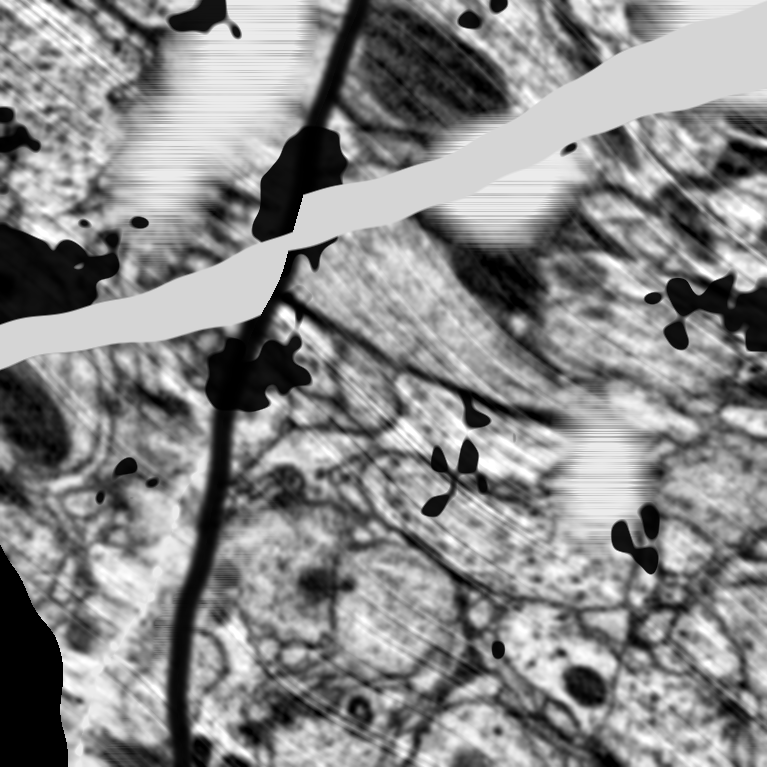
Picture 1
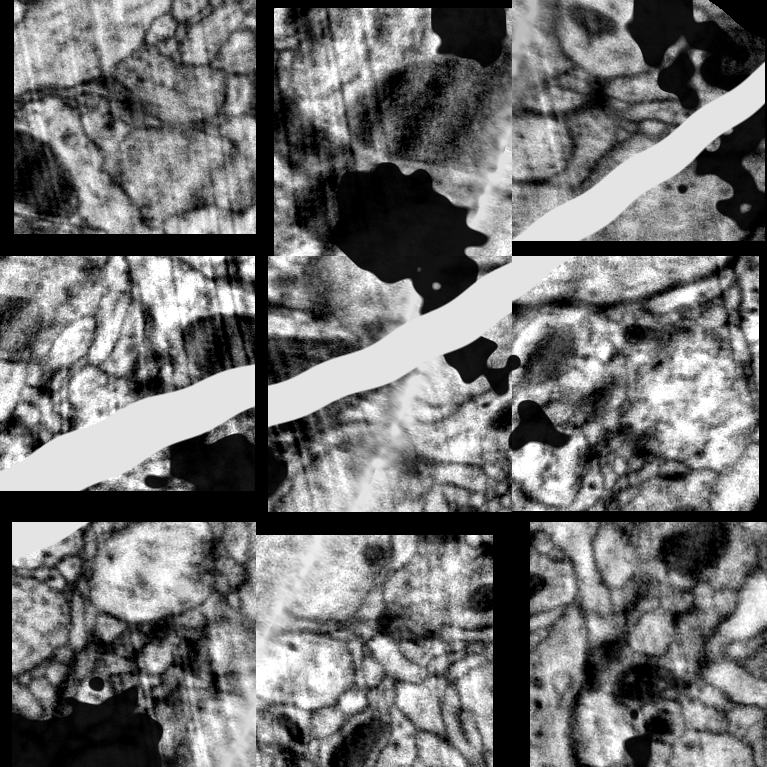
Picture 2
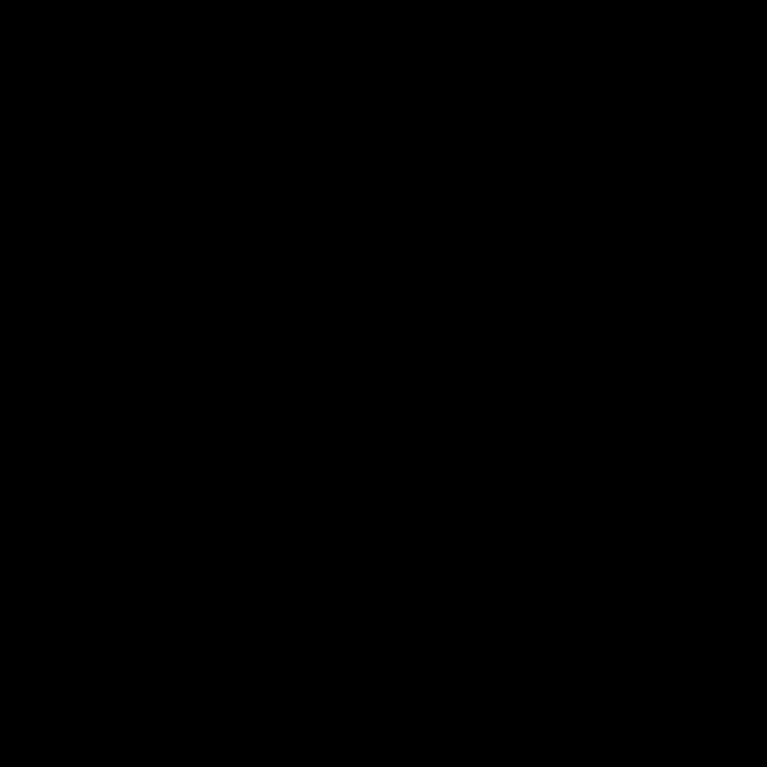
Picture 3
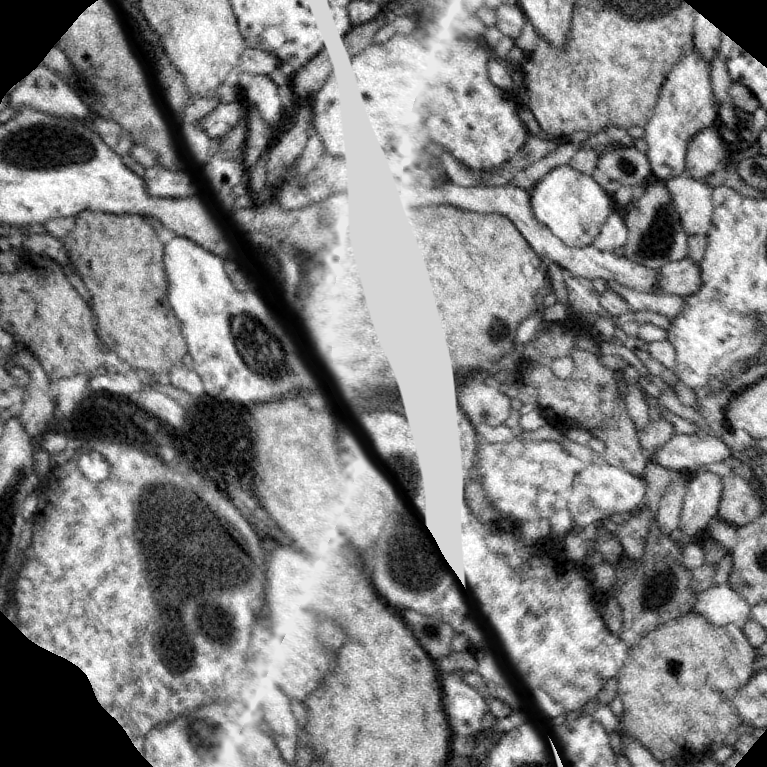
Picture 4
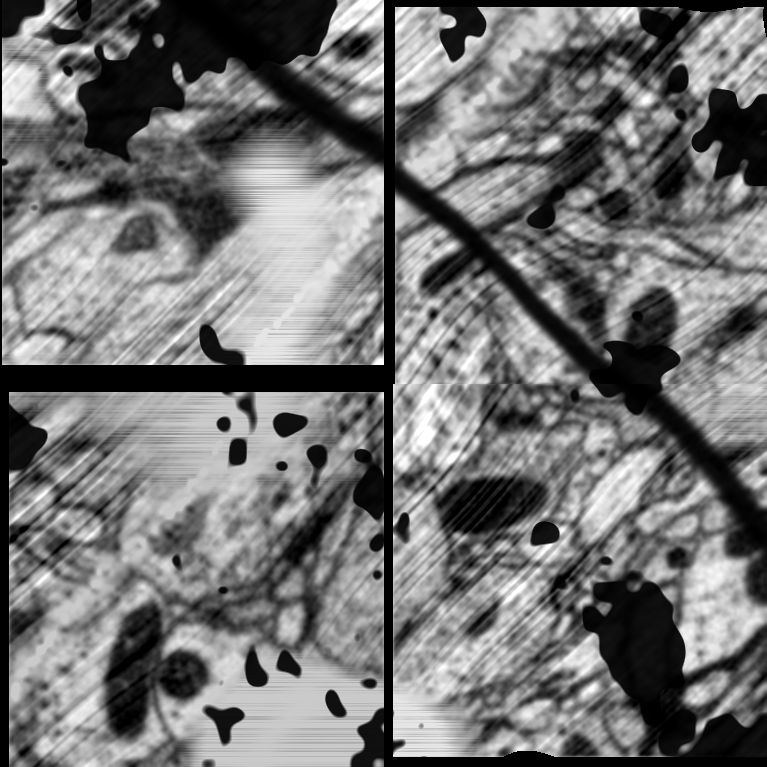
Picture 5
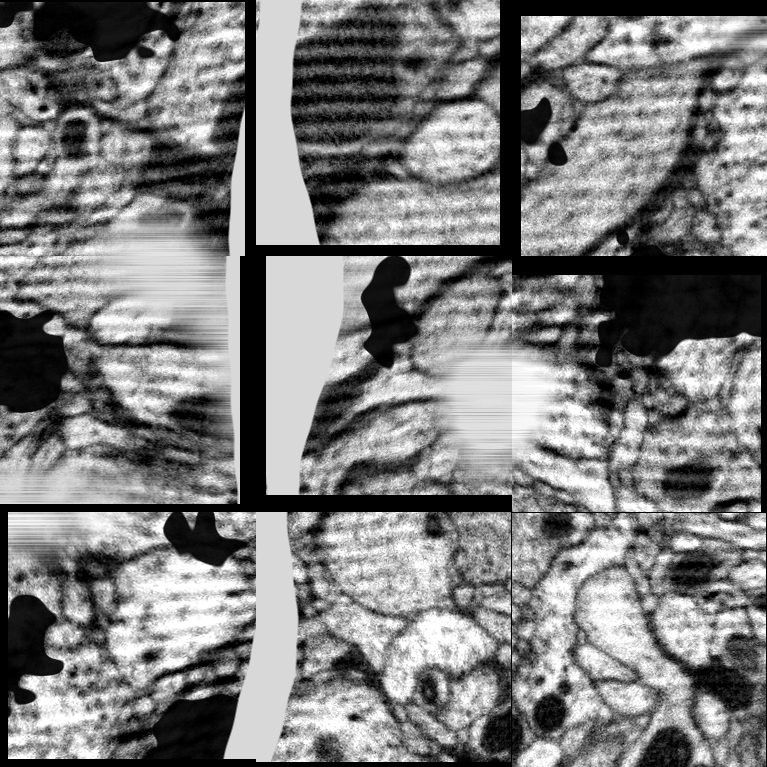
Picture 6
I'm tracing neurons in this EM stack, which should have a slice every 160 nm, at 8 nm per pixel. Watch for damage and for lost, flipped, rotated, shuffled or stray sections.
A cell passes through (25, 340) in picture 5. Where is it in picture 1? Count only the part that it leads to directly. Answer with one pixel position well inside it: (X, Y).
(744, 418)

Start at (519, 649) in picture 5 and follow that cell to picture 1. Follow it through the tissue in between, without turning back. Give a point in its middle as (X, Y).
(311, 746)

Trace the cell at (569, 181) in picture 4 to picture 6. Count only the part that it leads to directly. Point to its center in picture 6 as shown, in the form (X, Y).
(451, 642)

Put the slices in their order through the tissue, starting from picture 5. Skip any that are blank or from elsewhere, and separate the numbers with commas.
5, 1, 6, 2, 4

